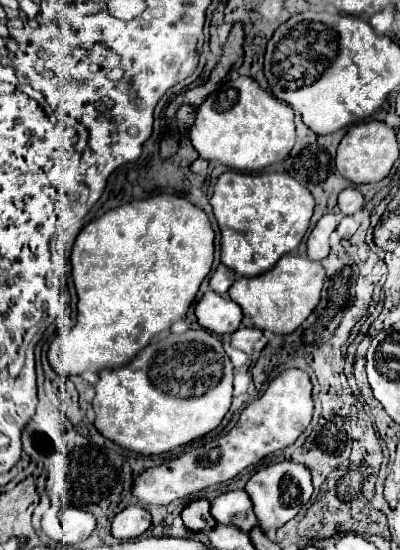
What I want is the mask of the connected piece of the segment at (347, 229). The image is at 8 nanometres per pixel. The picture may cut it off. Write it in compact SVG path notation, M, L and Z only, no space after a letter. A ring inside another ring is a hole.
M343 217L341 223L339 223L339 227L337 227L337 235L341 239L351 239L353 233L357 231L357 227L359 227L359 223L355 221L355 217Z

